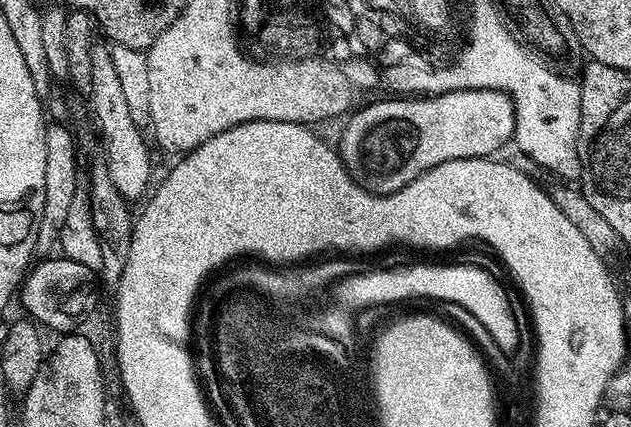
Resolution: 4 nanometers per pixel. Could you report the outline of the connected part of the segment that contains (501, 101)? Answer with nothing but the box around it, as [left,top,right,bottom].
[343,87,515,195]

